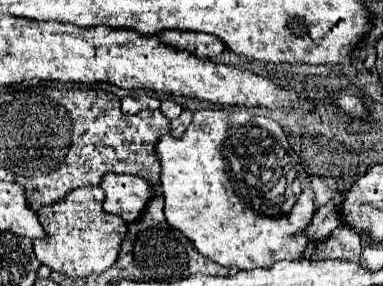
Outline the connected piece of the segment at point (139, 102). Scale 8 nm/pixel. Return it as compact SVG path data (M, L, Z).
M127 95L121 99L121 111L125 115L133 115L133 113L139 113L143 109L159 109L159 99L149 97L149 95L143 95L143 97Z

